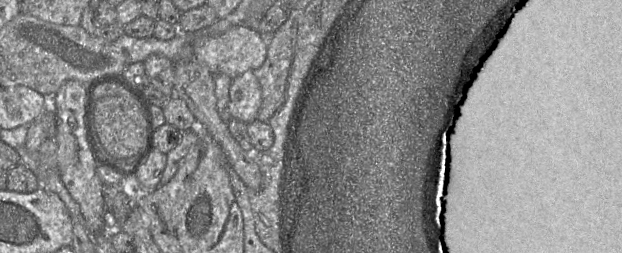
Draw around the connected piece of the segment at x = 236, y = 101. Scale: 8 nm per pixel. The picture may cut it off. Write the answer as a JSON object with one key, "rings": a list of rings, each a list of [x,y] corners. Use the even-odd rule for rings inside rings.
{"rings":[[[254,70],[233,79],[229,89],[229,113],[231,119],[246,124],[257,120],[262,103],[262,91]]]}

